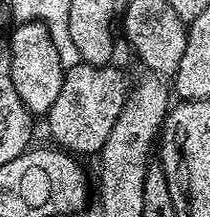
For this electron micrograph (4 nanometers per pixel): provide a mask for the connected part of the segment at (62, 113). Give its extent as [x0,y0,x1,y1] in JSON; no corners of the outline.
[44,61,132,156]

